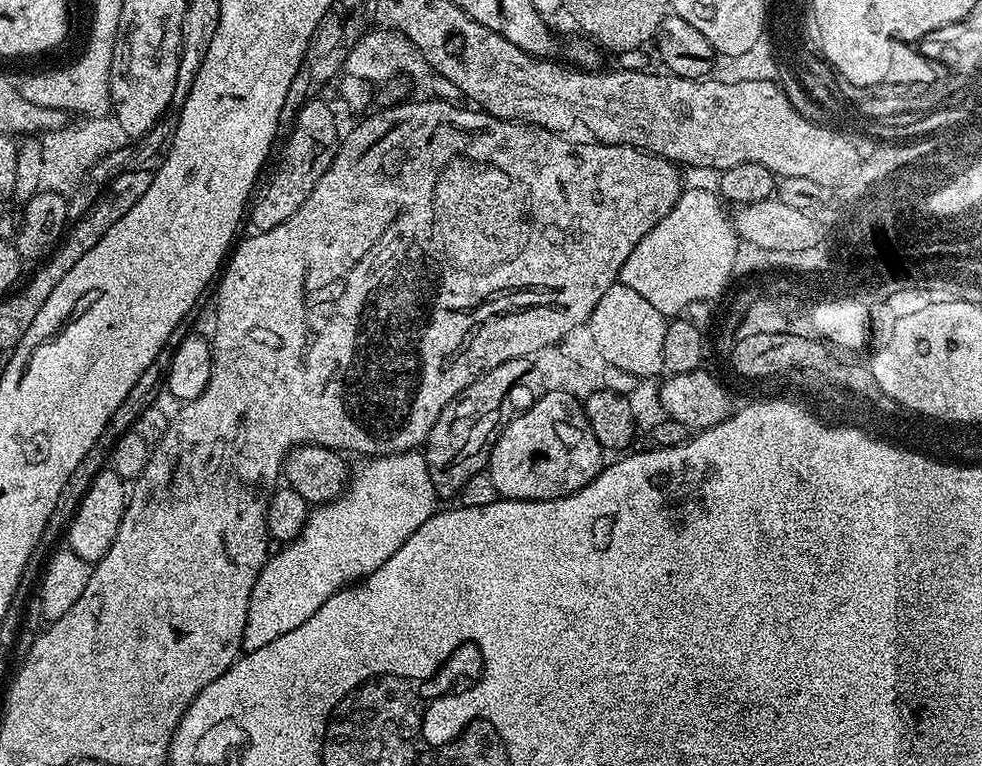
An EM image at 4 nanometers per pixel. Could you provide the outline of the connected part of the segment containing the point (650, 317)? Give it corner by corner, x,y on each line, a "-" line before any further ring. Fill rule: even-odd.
619,282
610,285
594,306
586,327
594,342
598,342
598,350
602,350
605,365
626,370
639,378
656,378
665,371
662,348
666,317
654,310
642,294
630,290
630,286

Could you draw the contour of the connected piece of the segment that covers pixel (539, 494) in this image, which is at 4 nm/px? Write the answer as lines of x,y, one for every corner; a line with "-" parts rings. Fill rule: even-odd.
545,391
544,395
515,416
505,426
488,459
487,471
494,478
497,497
505,500
553,500
574,494
582,490
605,467
605,449
601,448
598,438
594,438
594,430
584,413
584,405
577,397
565,392

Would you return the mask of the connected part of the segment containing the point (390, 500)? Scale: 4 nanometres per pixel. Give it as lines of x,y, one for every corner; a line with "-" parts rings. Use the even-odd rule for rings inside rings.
423,451
373,456
361,464
364,465
357,472
355,469
351,473
344,491
334,500
315,505
309,511
308,520
301,532
285,543
280,548
281,552
273,551
264,563
264,568
258,574
258,582
254,582
254,590
250,594
242,645
244,652
270,646
274,638
282,638
282,634
290,634
290,630
302,626
302,622
311,618
318,606
326,602
326,598
374,574
374,570
378,570
386,558
394,558
398,546
402,546
402,542
406,542
406,538
410,538
410,534
414,534
422,522
426,522
438,511
438,497
434,482
430,482
430,470
426,466

